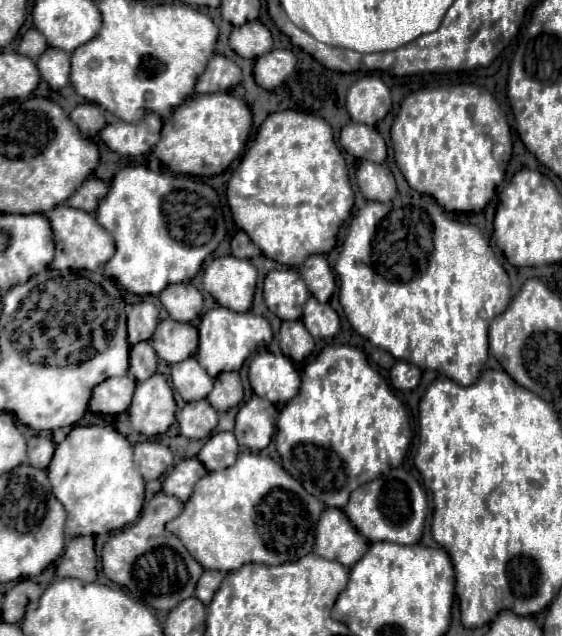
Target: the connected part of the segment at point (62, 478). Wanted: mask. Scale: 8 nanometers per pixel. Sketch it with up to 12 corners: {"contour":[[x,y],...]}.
{"contour":[[74,426],[48,476],[66,534],[132,524],[144,502],[132,444]]}

